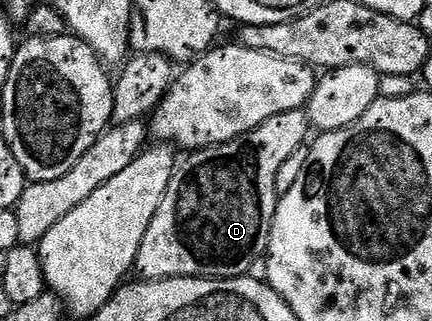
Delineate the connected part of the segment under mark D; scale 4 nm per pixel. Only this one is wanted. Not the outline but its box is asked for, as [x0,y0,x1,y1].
[135,109,311,281]

